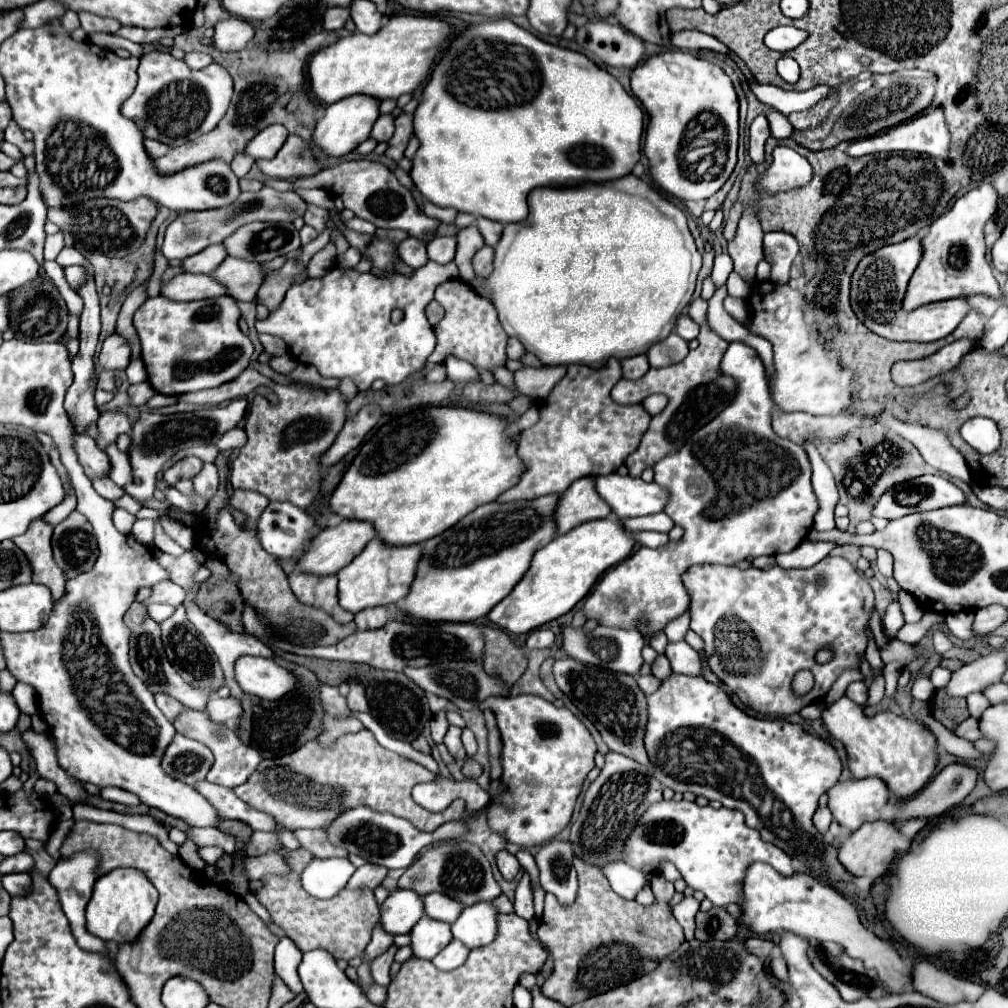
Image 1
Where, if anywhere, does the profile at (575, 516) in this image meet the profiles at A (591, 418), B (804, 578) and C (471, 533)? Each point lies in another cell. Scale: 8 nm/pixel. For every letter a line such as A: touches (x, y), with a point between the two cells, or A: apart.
A: touches (574, 481)
B: apart
C: touches (553, 516)

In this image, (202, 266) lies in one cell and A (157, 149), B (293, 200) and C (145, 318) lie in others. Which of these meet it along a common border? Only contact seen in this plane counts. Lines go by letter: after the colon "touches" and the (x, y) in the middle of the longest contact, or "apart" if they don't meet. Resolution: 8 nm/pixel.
A: apart
B: touches (201, 250)
C: apart

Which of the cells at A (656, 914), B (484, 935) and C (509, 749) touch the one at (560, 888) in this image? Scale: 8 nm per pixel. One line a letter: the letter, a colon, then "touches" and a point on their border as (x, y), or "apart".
A: touches (576, 890)
B: apart
C: touches (549, 839)

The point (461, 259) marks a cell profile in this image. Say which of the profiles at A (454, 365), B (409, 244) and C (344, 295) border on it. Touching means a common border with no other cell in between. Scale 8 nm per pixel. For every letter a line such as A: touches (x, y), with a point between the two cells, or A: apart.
A: apart
B: apart
C: touches (457, 268)

